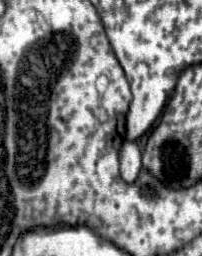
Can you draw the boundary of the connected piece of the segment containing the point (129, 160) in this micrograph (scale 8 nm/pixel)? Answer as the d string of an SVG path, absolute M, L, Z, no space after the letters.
M125 142L119 154L121 160L121 176L125 182L135 182L137 174L141 170L141 152L135 142Z

